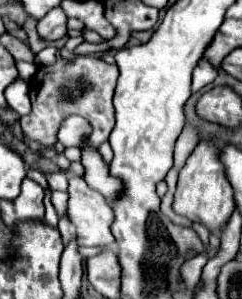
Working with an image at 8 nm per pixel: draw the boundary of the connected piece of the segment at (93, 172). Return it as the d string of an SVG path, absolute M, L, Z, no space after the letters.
M88 141L82 143L82 165L86 167L84 179L86 179L86 183L92 189L100 191L108 199L114 199L114 195L118 195L120 189L122 189L122 181L120 179L114 179L110 175L108 165L102 161L100 153L96 149L92 149L92 147L88 147L86 143Z

